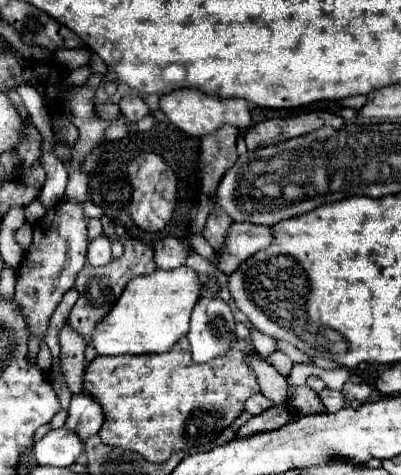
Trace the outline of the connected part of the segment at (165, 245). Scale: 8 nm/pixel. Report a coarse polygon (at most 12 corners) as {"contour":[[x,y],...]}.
{"contour":[[176,237],[158,241],[156,267],[184,265],[190,249]]}

